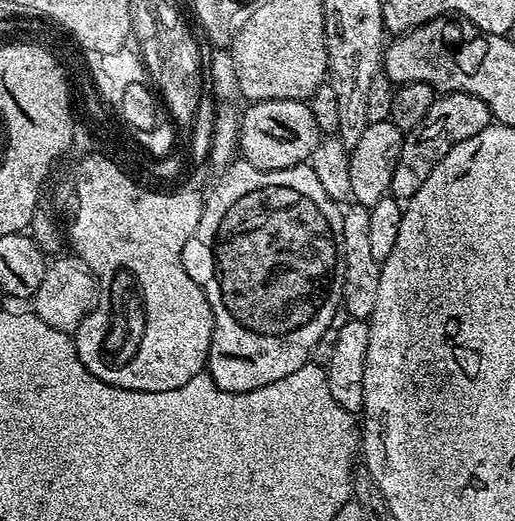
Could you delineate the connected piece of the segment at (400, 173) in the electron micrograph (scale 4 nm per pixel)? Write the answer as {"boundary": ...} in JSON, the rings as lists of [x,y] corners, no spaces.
{"boundary":[[[443,93],[441,96],[435,97],[432,108],[428,108],[428,116],[424,116],[424,120],[420,120],[420,124],[416,124],[416,128],[405,131],[400,148],[400,160],[396,160],[396,172],[392,172],[390,194],[399,200],[409,200],[412,196],[416,196],[416,192],[420,192],[420,184],[424,184],[428,172],[432,172],[434,165],[450,151],[451,146],[455,146],[460,140],[468,140],[468,136],[476,136],[476,132],[484,132],[484,128],[491,125],[491,122],[492,115],[488,104],[484,104],[484,100],[480,100],[476,96]]]}

